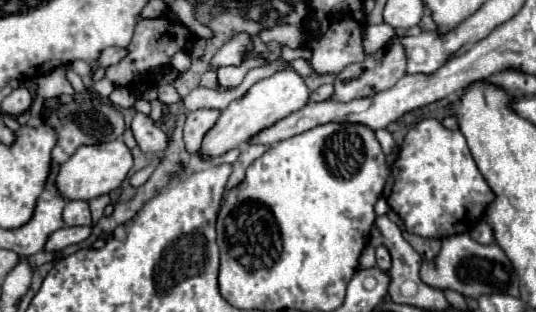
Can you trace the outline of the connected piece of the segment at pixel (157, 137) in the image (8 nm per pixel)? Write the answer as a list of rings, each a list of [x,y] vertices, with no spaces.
[[[136,112],[132,120],[132,132],[144,154],[156,154],[166,148],[166,134],[156,126],[156,122],[148,114]]]

